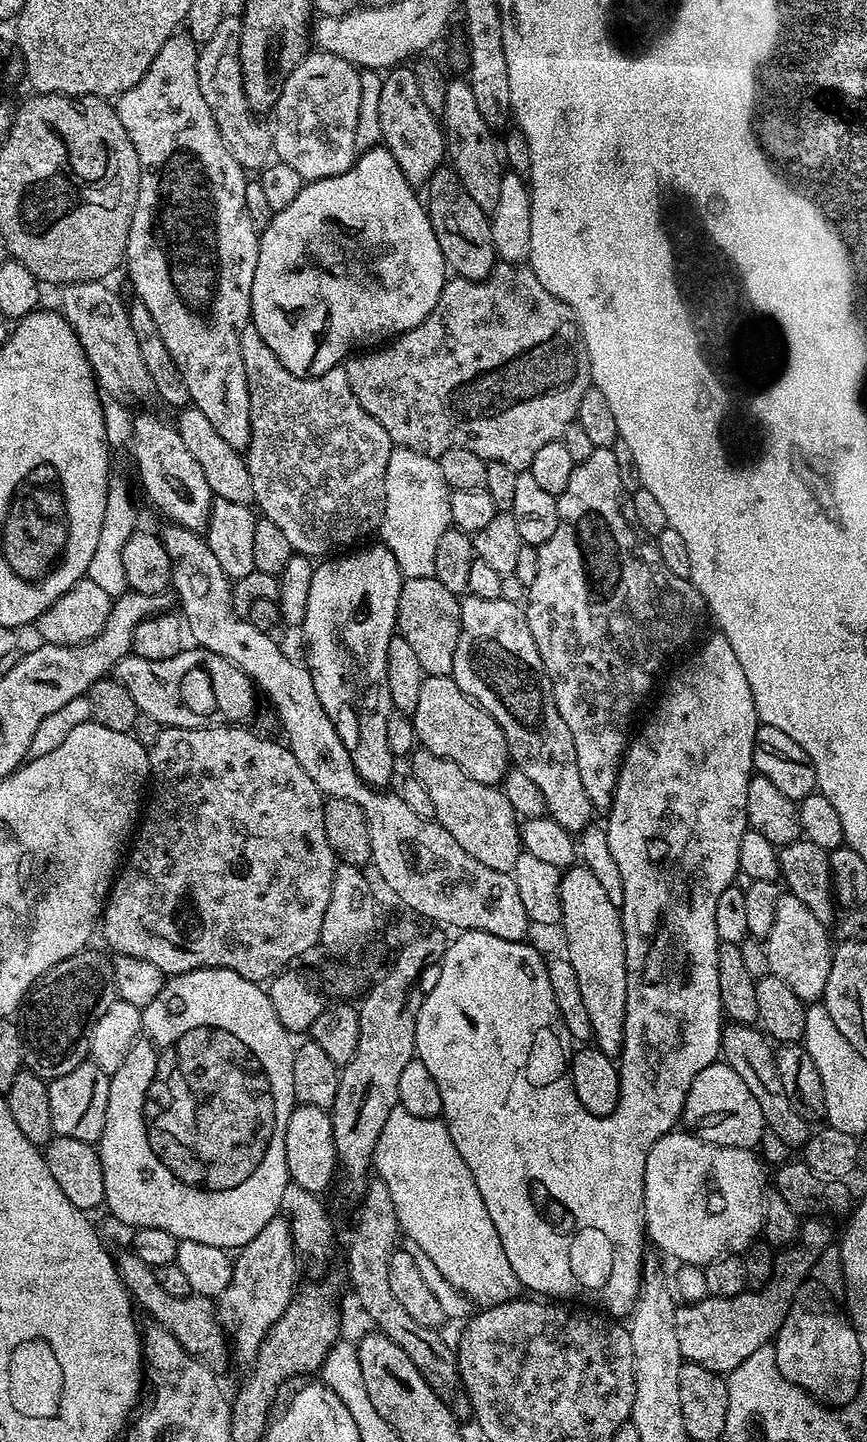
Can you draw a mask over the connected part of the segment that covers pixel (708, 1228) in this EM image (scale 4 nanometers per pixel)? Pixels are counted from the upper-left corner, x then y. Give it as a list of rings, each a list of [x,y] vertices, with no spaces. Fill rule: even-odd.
[[[673,1130],[658,1138],[648,1151],[644,1175],[647,1239],[681,1265],[703,1266],[724,1253],[743,1253],[764,1227],[766,1185],[756,1154],[751,1148],[708,1144],[687,1130]]]

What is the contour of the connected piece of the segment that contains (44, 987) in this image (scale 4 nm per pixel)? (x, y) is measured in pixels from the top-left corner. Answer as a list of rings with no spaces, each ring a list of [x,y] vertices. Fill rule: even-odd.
[[[92,951],[66,958],[39,976],[18,1009],[18,1023],[24,1038],[24,1068],[46,1082],[70,1074],[74,1066],[89,1059],[86,1033],[118,998],[112,960]]]

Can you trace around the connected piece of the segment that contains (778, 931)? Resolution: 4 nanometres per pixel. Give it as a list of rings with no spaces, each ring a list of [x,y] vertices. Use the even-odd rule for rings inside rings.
[[[782,894],[778,898],[778,910],[774,910],[774,926],[770,926],[770,934],[763,941],[768,959],[768,971],[771,975],[782,978],[794,994],[805,1002],[816,1002],[823,997],[826,990],[826,978],[830,978],[832,969],[833,941],[829,929],[798,898],[790,894]]]

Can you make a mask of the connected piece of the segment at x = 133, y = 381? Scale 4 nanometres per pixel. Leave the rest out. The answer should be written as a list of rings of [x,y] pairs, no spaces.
[[[105,281],[65,285],[61,289],[61,313],[78,334],[80,345],[86,350],[87,360],[96,375],[97,385],[106,396],[122,400],[130,400],[133,396],[151,397],[154,394],[153,379],[139,352],[138,338],[131,329],[127,305],[106,285]]]

